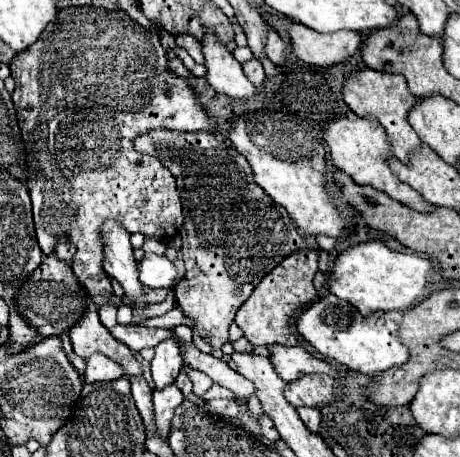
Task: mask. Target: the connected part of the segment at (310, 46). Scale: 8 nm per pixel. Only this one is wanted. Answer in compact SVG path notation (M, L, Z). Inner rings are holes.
M294 23L288 29L292 39L292 51L298 59L318 67L332 67L350 59L362 45L362 37L356 31L318 33L306 25Z

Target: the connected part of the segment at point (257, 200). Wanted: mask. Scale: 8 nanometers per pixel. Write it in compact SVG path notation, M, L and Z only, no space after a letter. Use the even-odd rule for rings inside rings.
M150 131L136 137L134 147L140 153L158 155L172 171L184 207L180 237L186 275L174 291L168 291L166 301L146 305L144 317L164 315L178 303L182 313L194 321L192 331L208 345L222 347L228 341L228 327L238 307L250 297L260 279L286 255L308 245L284 207L272 203L264 189L256 187L248 161L232 147L230 139L214 133Z

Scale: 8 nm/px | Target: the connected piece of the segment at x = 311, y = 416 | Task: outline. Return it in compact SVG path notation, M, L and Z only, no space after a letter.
M298 407L296 411L298 411L300 419L306 423L308 431L318 433L318 429L320 429L320 411L314 409L314 407Z

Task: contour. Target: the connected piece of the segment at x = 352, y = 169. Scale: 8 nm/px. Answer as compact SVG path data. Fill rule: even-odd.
M340 117L330 121L324 127L324 137L330 149L330 159L334 161L334 165L348 173L358 185L372 185L378 191L388 193L392 199L400 201L402 205L408 205L410 209L416 209L420 213L430 213L434 205L426 203L426 199L416 193L412 187L404 185L388 167L390 159L394 159L392 149L388 147L388 139L384 135L384 129L374 121L374 119L348 119L348 117Z

